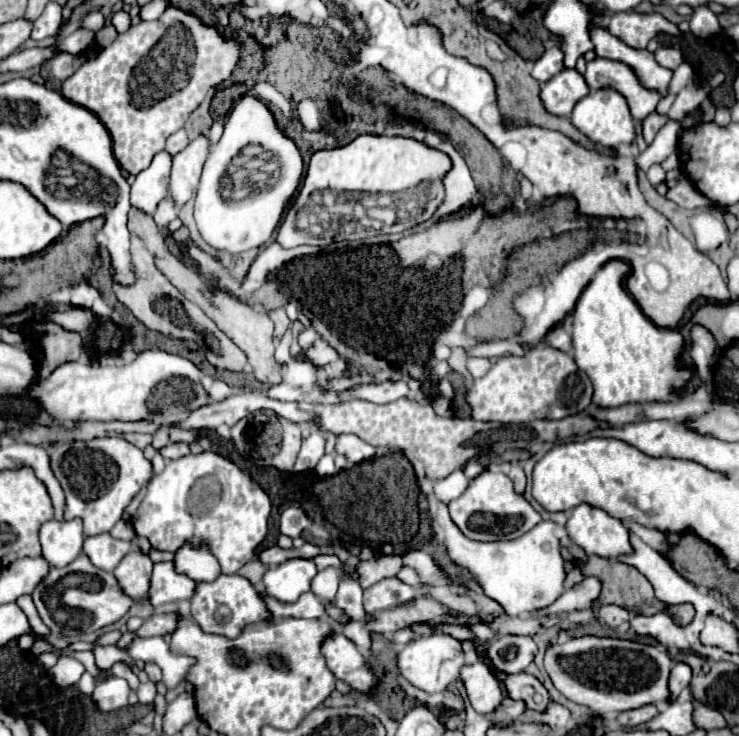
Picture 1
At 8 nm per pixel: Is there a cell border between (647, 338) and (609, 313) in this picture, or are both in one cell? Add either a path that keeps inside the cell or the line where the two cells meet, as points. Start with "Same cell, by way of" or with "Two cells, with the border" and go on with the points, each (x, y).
Same cell, by way of (628, 340)

